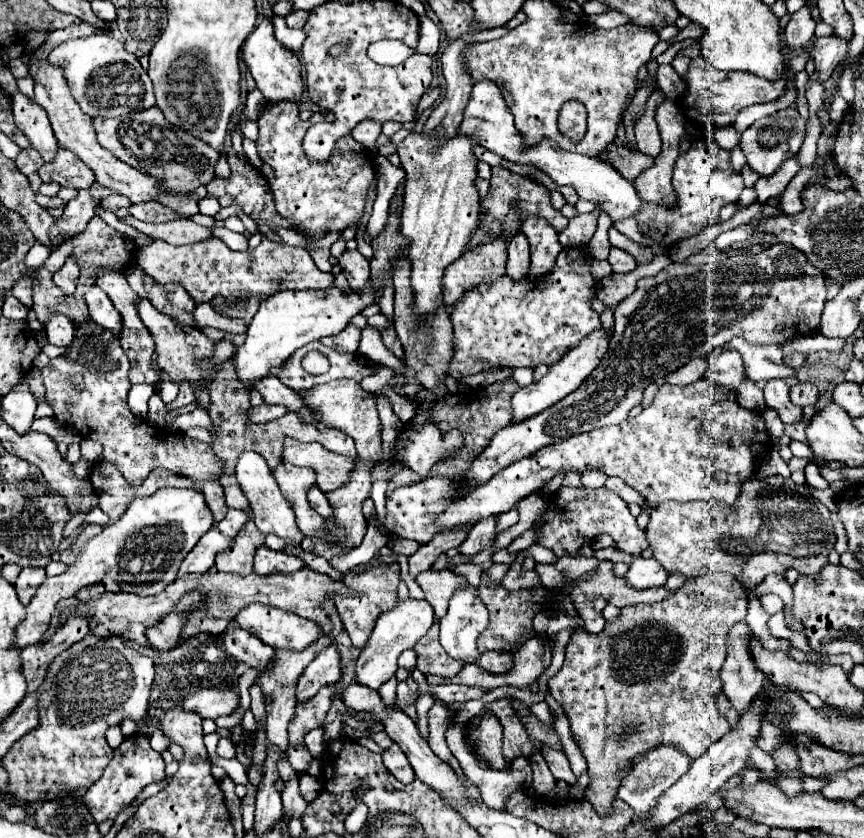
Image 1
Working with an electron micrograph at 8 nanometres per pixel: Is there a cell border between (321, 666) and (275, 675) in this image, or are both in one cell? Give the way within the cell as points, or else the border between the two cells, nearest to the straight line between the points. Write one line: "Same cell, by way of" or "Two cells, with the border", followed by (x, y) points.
Two cells, with the border (297, 699), (297, 684), (305, 668), (315, 659), (315, 656), (319, 655), (319, 652), (323, 651), (323, 648), (327, 648), (329, 644), (334, 642)

